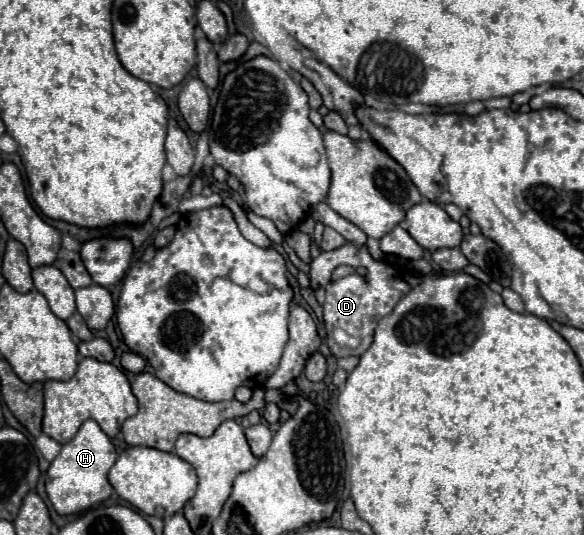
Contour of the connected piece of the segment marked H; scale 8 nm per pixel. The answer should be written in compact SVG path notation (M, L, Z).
M86 420L78 434L62 446L62 452L50 464L46 472L46 492L60 516L70 516L92 508L94 504L104 502L112 494L112 486L108 482L108 470L116 462L116 450L110 438L100 430L94 420Z

